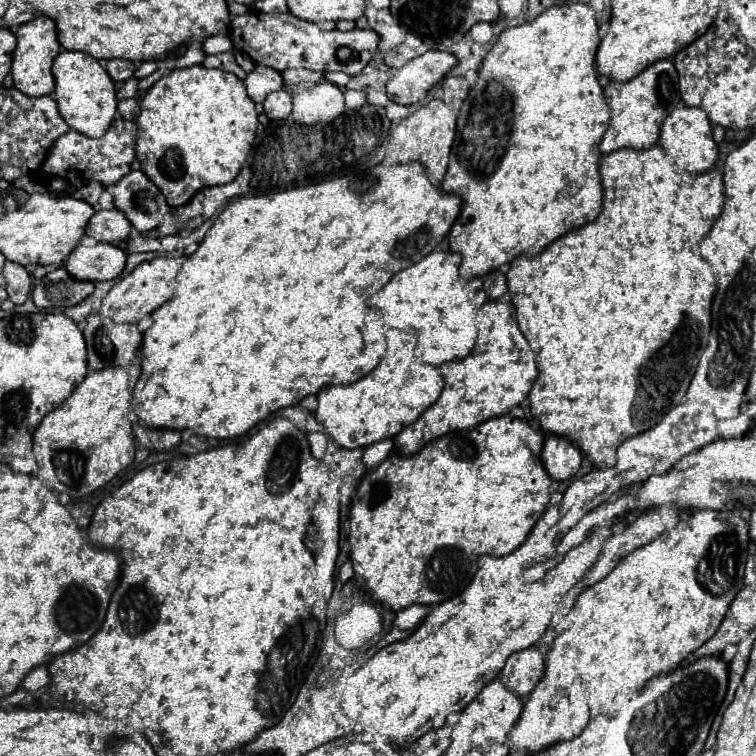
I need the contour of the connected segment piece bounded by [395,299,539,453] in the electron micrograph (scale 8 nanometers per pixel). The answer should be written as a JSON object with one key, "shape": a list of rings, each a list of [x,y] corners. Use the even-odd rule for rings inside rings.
{"shape":[[[489,299],[479,309],[477,329],[479,339],[475,349],[465,359],[449,361],[439,367],[445,375],[445,389],[437,403],[395,437],[401,453],[415,453],[433,437],[439,437],[449,429],[467,429],[489,417],[503,415],[529,395],[539,377],[537,355],[517,325],[515,305],[501,299]]]}

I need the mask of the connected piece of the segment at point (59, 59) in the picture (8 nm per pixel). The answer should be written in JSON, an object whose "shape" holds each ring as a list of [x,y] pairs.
{"shape":[[[61,51],[53,61],[55,101],[67,125],[87,137],[101,137],[117,115],[113,79],[101,69],[99,61],[83,51]]]}

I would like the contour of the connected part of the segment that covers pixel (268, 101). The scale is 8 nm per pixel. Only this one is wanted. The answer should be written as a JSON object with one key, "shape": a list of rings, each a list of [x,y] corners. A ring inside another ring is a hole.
{"shape":[[[279,89],[275,93],[269,93],[263,101],[263,107],[265,107],[267,117],[271,117],[271,119],[287,117],[291,113],[291,95],[283,89]]]}

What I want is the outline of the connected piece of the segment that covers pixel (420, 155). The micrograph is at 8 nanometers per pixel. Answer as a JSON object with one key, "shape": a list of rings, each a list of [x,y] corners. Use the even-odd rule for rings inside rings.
{"shape":[[[431,99],[431,101],[425,101],[419,109],[415,109],[409,117],[393,125],[387,155],[397,163],[419,159],[431,173],[431,179],[439,183],[443,181],[447,165],[449,165],[453,135],[455,135],[455,113],[441,99]]]}

